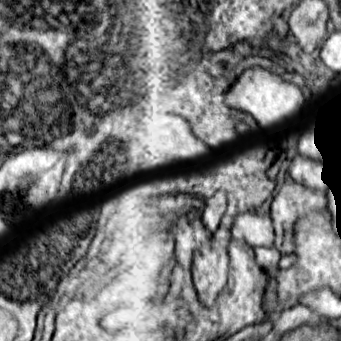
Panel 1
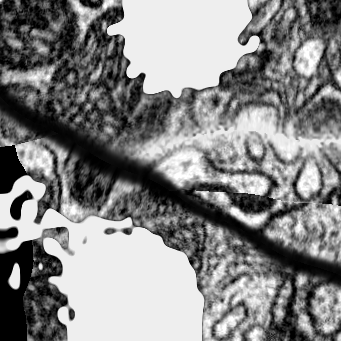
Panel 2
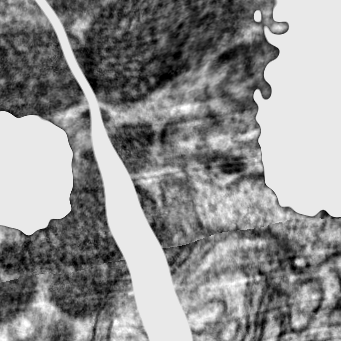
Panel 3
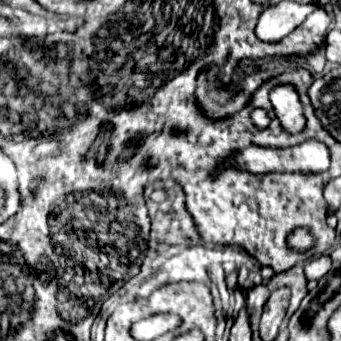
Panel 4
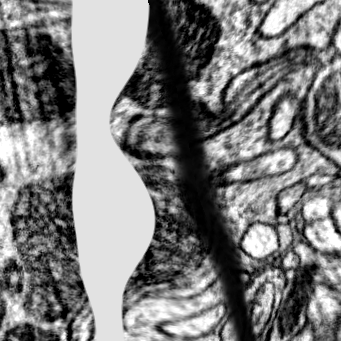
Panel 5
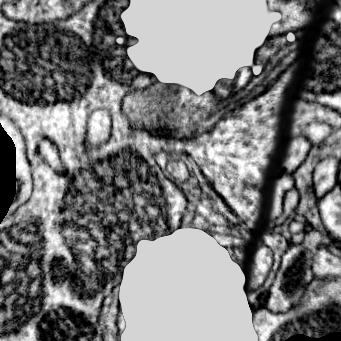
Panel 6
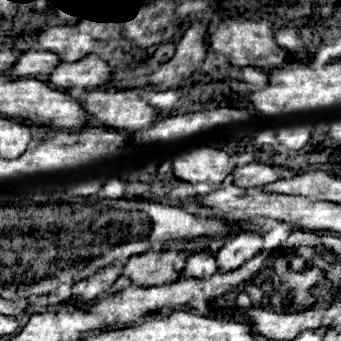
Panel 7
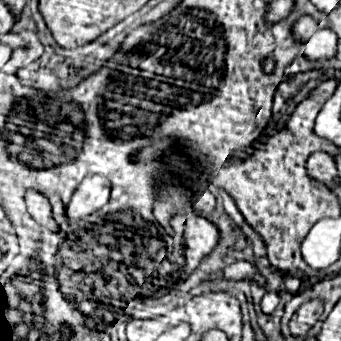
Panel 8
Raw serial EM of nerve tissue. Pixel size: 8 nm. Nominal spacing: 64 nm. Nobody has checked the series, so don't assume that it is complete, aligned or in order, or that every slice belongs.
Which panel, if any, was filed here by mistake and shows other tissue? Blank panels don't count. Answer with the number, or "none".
7

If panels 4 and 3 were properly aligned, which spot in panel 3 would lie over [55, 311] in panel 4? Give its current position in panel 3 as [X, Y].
[56, 299]

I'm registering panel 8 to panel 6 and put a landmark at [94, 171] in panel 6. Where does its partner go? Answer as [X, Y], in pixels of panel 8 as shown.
[84, 230]

